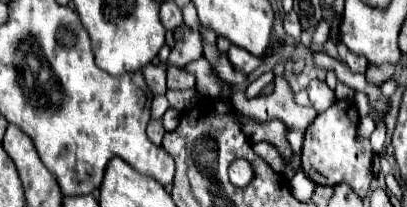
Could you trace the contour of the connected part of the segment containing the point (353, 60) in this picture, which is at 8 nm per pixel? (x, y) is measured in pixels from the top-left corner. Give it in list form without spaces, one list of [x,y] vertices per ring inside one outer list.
[[[338,44],[337,49],[340,60],[345,63],[352,72],[361,74],[365,73],[369,66],[369,62],[364,56],[352,53],[352,51],[343,44]]]

